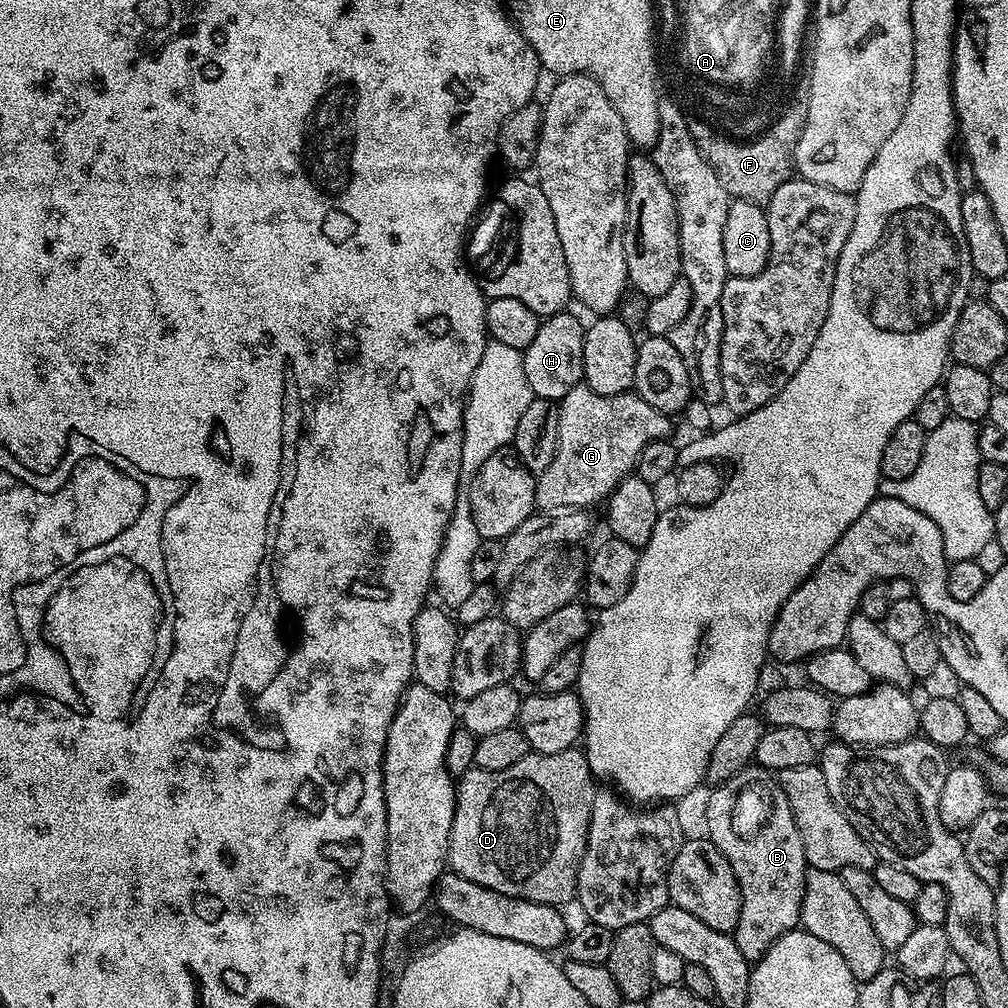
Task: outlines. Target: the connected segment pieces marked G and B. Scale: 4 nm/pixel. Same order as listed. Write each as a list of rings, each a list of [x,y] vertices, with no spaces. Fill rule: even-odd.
[[[580,383],[570,390],[558,402],[560,417],[558,418],[558,446],[554,454],[554,462],[546,466],[546,470],[536,476],[536,506],[545,513],[552,514],[557,510],[584,510],[587,504],[607,501],[612,491],[620,485],[636,467],[636,459],[655,440],[667,440],[673,434],[669,413],[654,410],[650,402],[646,402],[635,391],[603,396],[594,394],[587,384]]]
[[[749,766],[734,774],[726,784],[717,784],[711,789],[708,796],[708,805],[704,808],[704,820],[708,823],[707,839],[730,862],[740,887],[740,913],[734,939],[738,950],[749,962],[763,958],[766,950],[774,946],[782,934],[793,931],[800,924],[800,911],[804,897],[804,877],[808,868],[808,860],[804,857],[804,843],[796,825],[790,802],[786,794],[780,789],[779,783],[774,782],[767,768]],[[740,812],[768,812],[760,832],[756,832],[747,840],[740,836]]]

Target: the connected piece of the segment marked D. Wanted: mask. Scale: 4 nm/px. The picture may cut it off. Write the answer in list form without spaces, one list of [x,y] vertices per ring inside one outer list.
[[[573,746],[562,750],[558,754],[538,754],[529,751],[522,762],[514,762],[506,770],[491,772],[473,767],[465,776],[459,777],[456,786],[456,809],[454,810],[454,822],[448,839],[448,864],[451,871],[456,872],[462,878],[470,878],[470,882],[478,882],[478,886],[486,886],[486,890],[494,890],[498,894],[506,894],[510,898],[522,898],[539,904],[554,904],[564,906],[576,895],[576,879],[583,860],[584,851],[587,848],[587,834],[590,830],[591,808],[598,789],[597,781],[592,775],[588,759],[584,757],[579,747]]]

